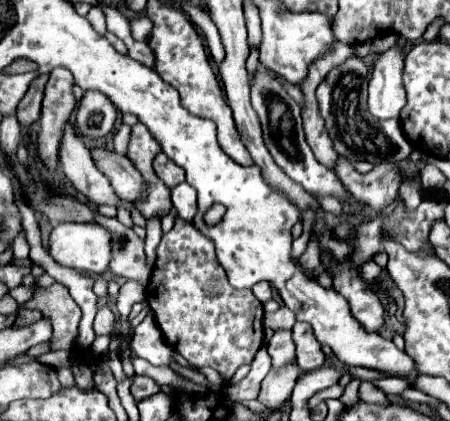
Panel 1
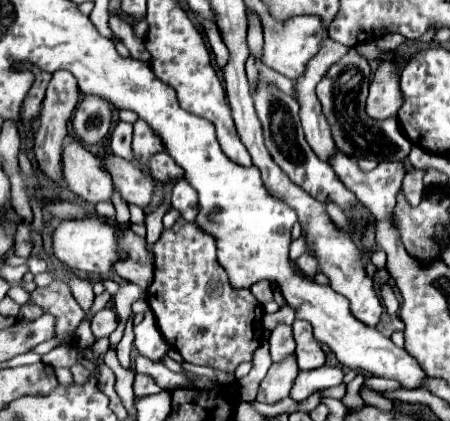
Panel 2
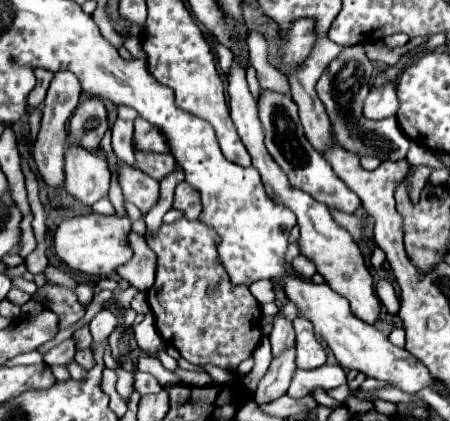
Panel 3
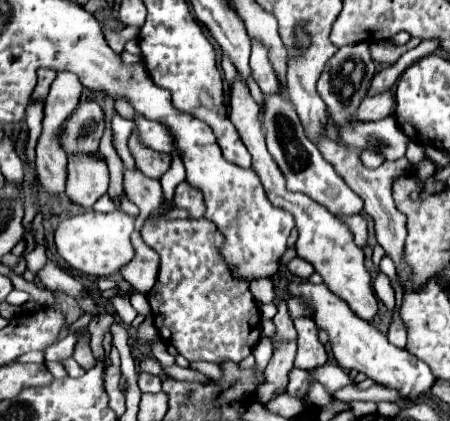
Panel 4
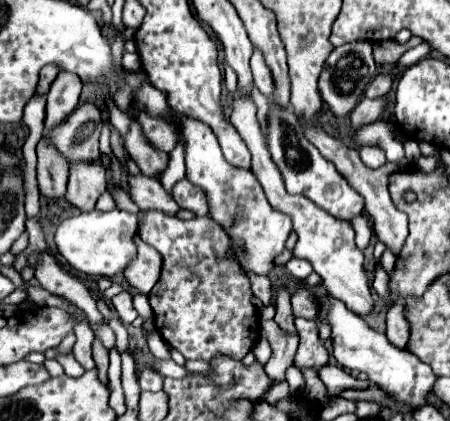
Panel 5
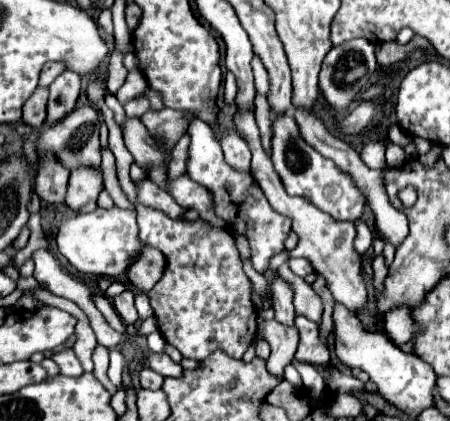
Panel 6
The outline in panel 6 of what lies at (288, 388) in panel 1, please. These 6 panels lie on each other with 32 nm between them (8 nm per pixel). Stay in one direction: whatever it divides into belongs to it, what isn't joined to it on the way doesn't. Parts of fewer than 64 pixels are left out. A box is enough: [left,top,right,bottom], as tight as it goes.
[264,320,298,376]

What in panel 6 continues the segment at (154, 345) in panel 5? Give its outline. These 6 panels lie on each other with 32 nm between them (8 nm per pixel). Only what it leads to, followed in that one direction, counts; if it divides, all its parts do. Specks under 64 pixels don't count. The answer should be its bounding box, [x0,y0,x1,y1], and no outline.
[147,331,166,354]

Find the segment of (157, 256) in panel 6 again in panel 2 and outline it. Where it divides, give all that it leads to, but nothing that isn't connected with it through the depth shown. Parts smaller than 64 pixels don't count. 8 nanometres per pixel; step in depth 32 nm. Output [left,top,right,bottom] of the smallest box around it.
[114,230,154,290]

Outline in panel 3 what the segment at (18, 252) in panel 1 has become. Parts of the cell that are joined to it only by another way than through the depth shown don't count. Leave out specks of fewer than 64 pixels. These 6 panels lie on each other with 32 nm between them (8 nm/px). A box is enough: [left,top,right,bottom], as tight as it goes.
[19,212,37,259]

